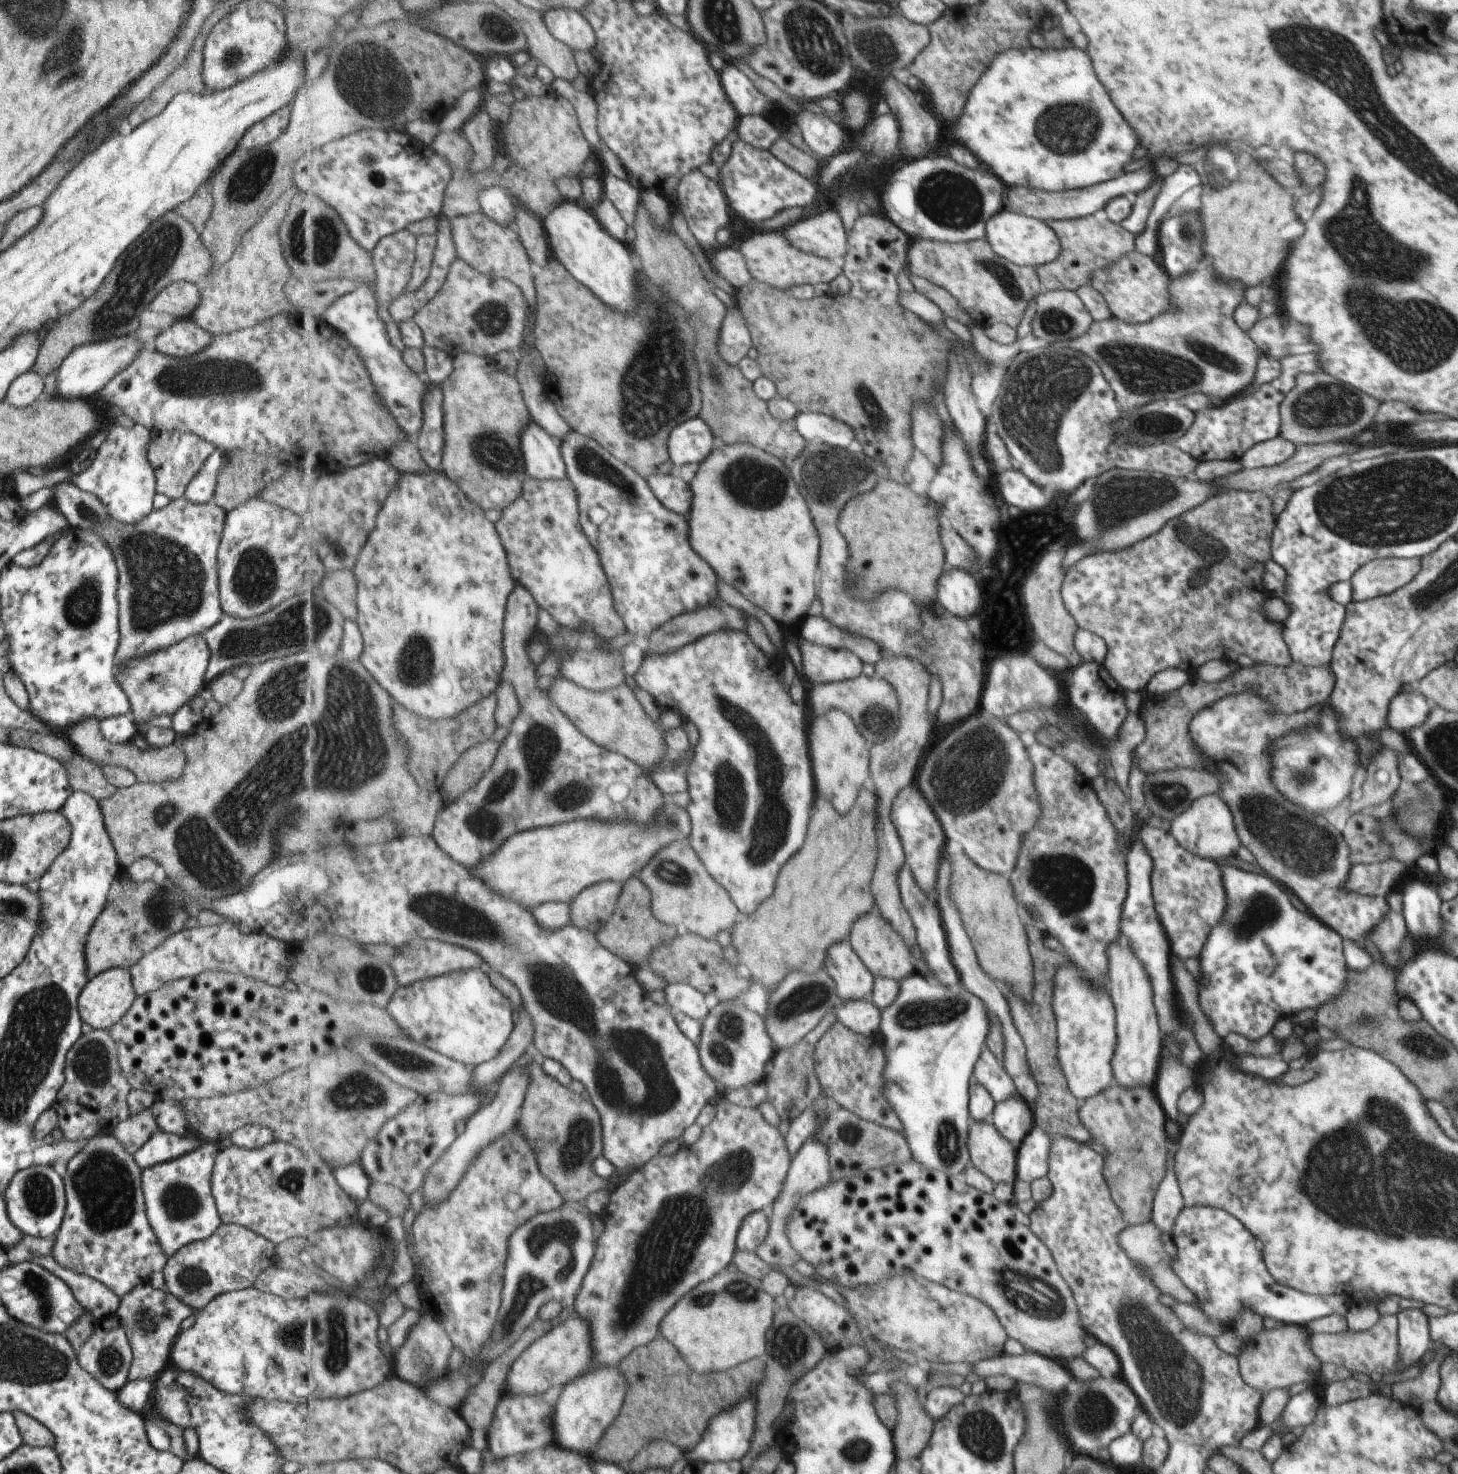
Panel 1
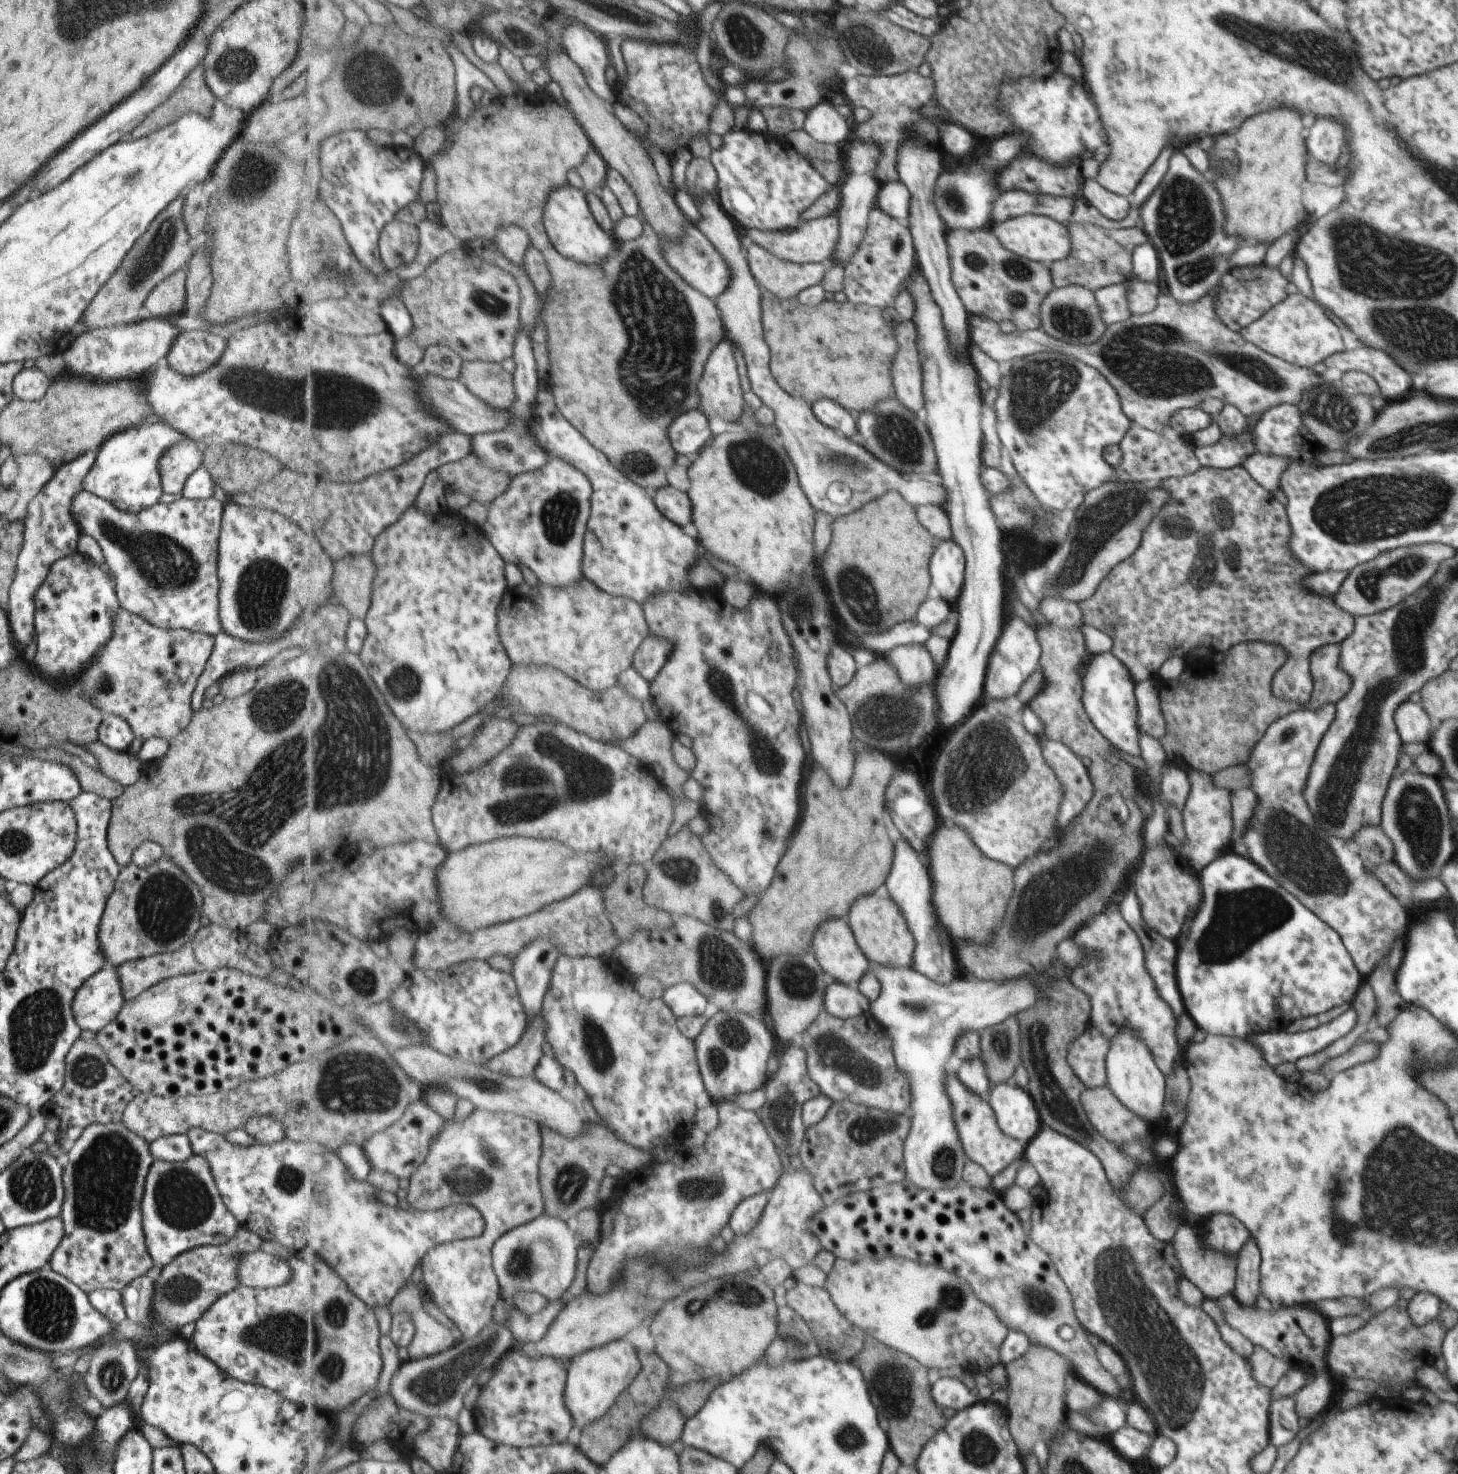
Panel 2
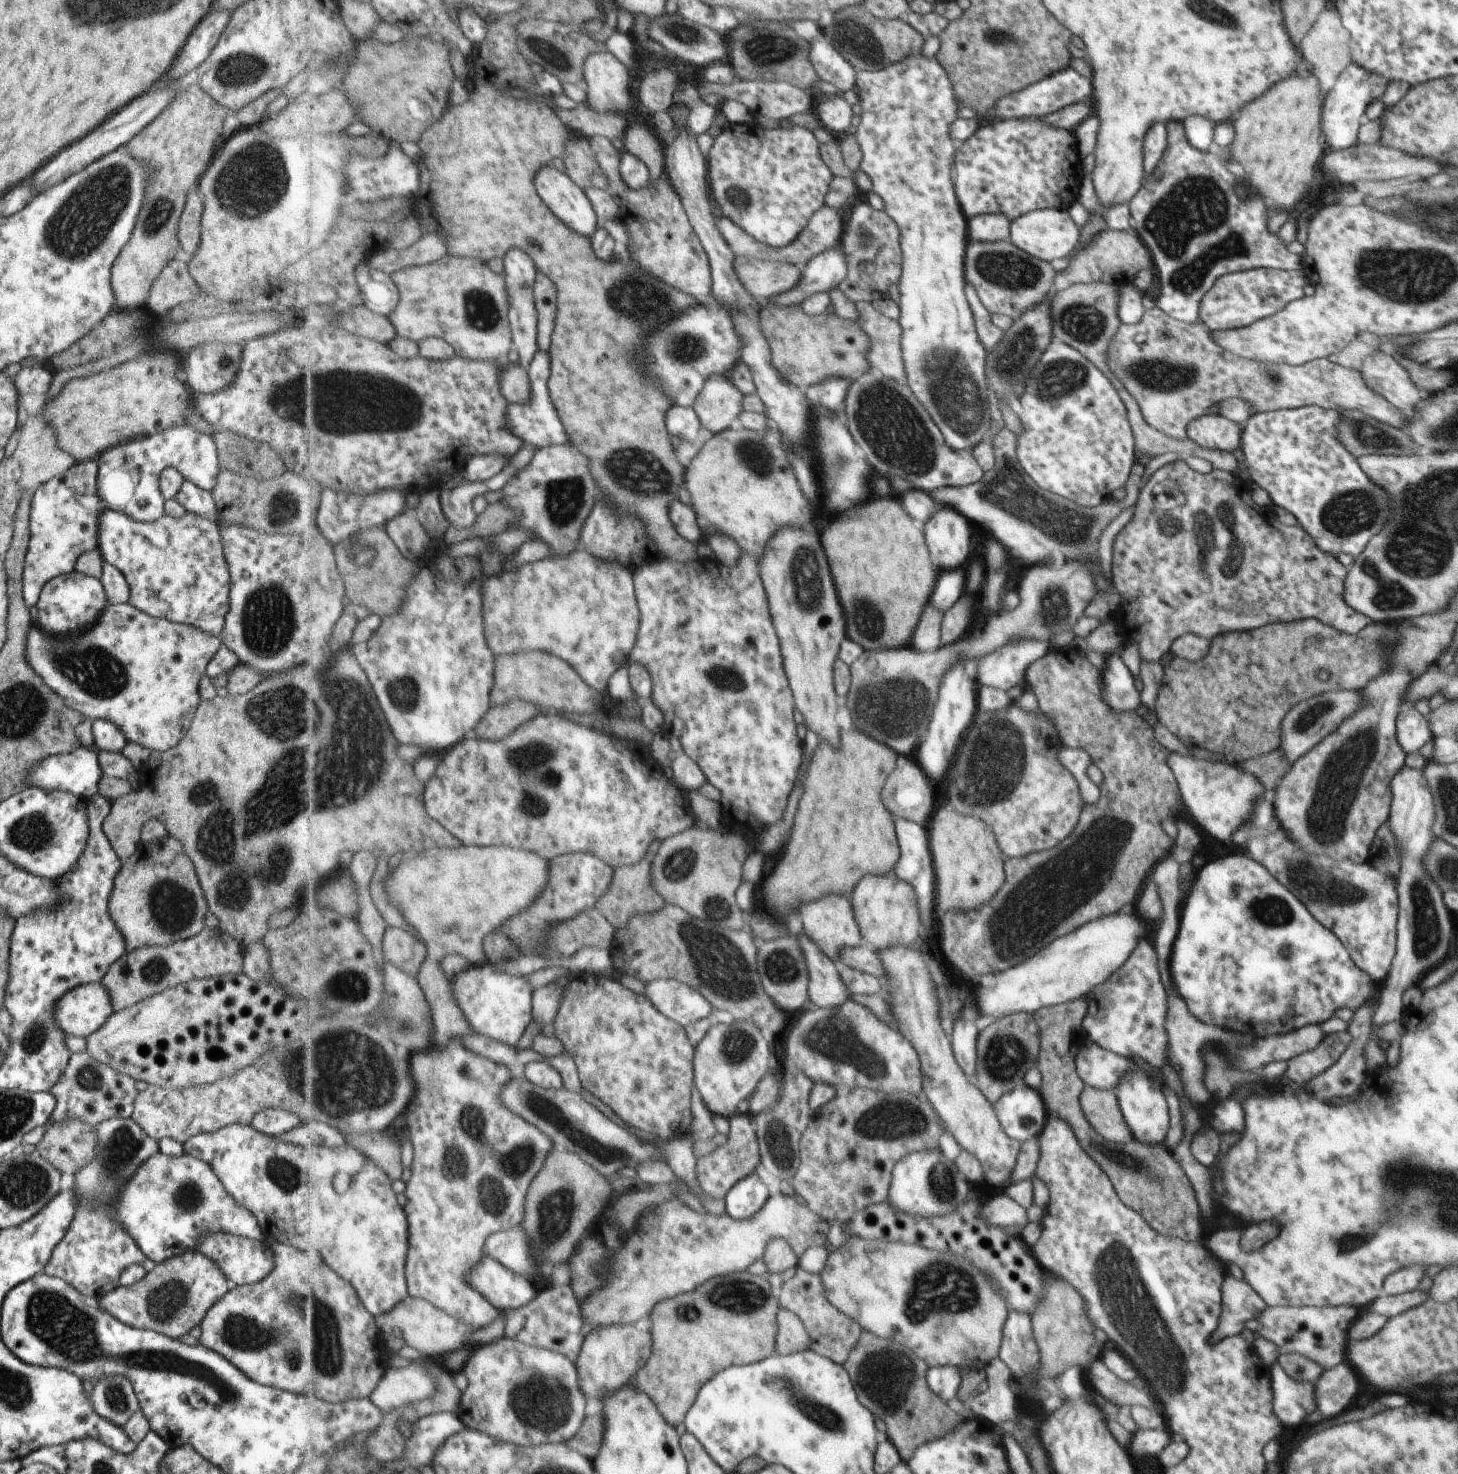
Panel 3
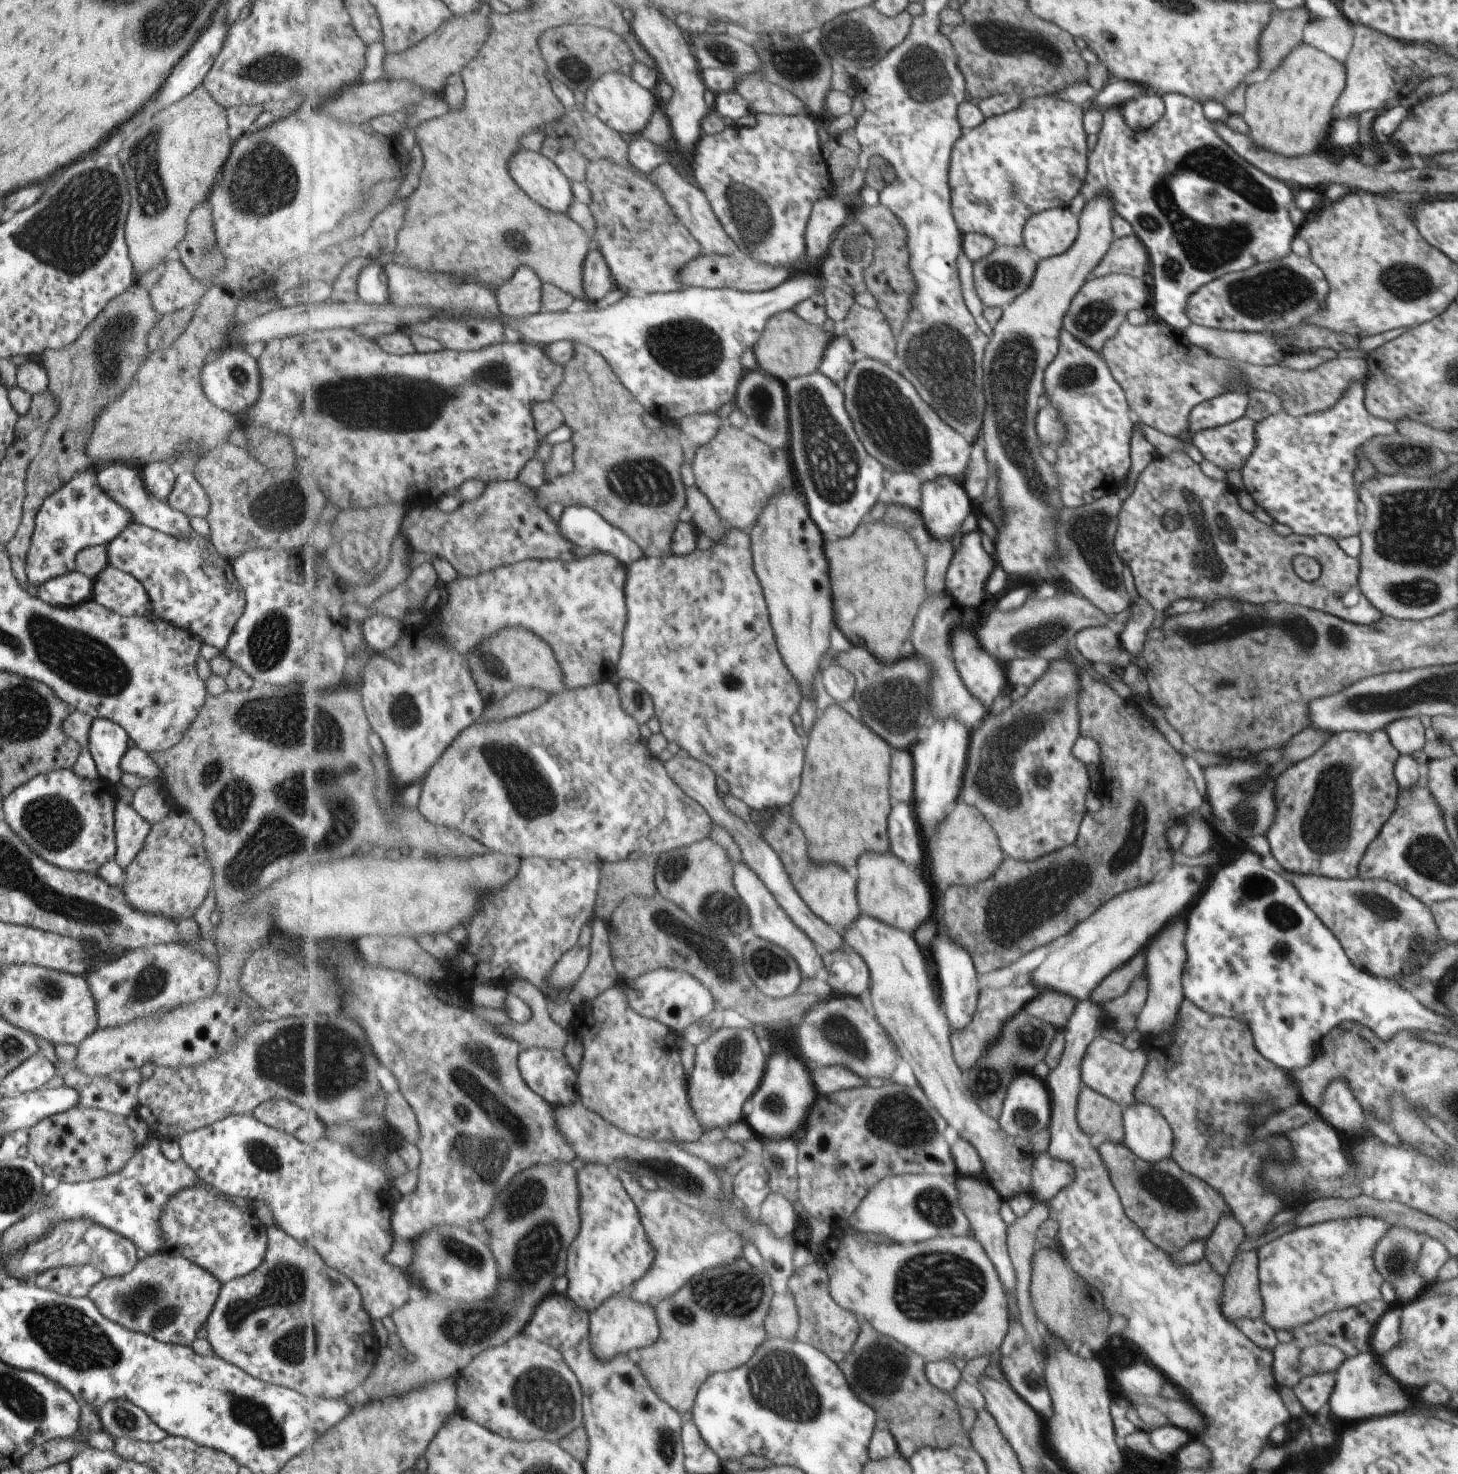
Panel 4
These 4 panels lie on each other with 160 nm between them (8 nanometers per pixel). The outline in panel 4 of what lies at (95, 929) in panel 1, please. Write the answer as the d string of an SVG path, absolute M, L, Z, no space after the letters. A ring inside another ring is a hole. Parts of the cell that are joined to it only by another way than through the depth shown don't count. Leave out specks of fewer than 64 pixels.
M171 809L156 823L151 824L147 840L144 841L140 851L133 857L133 860L124 870L121 888L127 902L138 911L144 913L155 913L176 919L177 917L191 917L191 912L196 910L207 892L211 889L213 869L204 844L200 824L195 822L187 812Z

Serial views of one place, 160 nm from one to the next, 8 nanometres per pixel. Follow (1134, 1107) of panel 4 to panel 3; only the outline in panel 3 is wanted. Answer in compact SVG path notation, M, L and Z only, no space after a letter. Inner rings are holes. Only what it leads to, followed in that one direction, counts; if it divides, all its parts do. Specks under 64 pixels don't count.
M1137 1062L1123 1076L1118 1082L1118 1088L1115 1089L1115 1095L1119 1101L1123 1120L1133 1140L1144 1145L1163 1144L1168 1132L1168 1103L1167 1098L1163 1095L1162 1087L1153 1084L1149 1076L1143 1070L1139 1070Z

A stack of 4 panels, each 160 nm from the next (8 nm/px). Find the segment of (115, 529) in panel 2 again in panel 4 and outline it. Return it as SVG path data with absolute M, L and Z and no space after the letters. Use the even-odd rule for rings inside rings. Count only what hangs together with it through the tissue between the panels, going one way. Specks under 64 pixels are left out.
M131 522L109 542L106 546L106 555L109 565L130 574L143 586L152 606L153 616L200 636L203 643L223 652L233 625L243 612L245 602L240 584L230 572L231 565L218 555L209 538L201 538L192 530L187 539L178 539L148 526Z

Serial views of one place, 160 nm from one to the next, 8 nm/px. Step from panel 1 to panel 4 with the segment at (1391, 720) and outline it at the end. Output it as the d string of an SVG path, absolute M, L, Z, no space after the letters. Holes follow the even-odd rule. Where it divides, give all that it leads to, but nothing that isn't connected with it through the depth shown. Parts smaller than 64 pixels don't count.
M1403 717L1389 723L1383 730L1400 755L1411 756L1425 744L1423 729L1418 717Z

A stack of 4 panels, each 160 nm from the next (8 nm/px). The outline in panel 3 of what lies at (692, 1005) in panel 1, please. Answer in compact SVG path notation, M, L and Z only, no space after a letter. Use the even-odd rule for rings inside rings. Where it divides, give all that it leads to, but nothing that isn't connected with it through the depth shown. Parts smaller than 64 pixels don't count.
M677 979L651 981L646 994L659 1012L686 1028L706 1019L715 1007L702 992Z

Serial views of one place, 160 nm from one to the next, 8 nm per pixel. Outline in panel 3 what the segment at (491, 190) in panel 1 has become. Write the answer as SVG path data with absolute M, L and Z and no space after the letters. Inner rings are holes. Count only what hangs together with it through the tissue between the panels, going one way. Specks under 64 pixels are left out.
M521 249L509 251L503 258L504 271L506 276L506 288L509 295L509 320L512 325L514 347L518 352L519 364L528 370L538 348L538 310L534 295L534 284L538 275L538 268L534 260Z

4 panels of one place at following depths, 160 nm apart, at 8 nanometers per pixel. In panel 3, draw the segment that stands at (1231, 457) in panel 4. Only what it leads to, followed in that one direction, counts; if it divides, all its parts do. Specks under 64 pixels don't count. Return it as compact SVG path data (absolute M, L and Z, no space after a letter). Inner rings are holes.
M1219 414L1201 415L1186 427L1187 437L1197 446L1230 453L1240 446L1241 431L1236 422Z

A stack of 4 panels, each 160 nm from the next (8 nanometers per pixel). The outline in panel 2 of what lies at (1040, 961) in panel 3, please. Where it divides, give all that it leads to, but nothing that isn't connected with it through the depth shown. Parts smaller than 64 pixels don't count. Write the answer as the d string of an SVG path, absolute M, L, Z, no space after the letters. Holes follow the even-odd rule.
M1063 939L1060 940L1054 948L1054 954L1056 955L1056 961L1051 961L1050 965L1046 968L1043 969L1040 972L1040 976L1044 977L1044 979L1040 980L1040 983L1038 983L1038 972L1035 971L1034 973L1031 973L1030 975L1023 975L1022 977L1015 977L1014 979L1007 979L1006 981L994 981L991 979L971 979L970 977L966 976L964 979L957 979L955 981L953 981L951 984L948 985L940 985L937 984L936 982L933 982L933 980L931 980L930 978L927 978L926 976L923 976L923 974L921 974L918 970L915 970L913 966L911 967L907 967L907 968L903 968L903 967L894 967L894 966L887 966L881 963L873 963L870 961L870 968L869 970L871 970L871 972L873 972L873 974L875 974L875 976L881 981L881 994L877 997L877 1000L871 1001L871 1006L870 1006L870 1010L869 1012L871 1012L873 1014L873 1016L875 1016L875 1018L878 1020L879 1024L881 1024L885 1030L887 1030L888 1035L892 1038L893 1042L894 1042L894 1052L895 1052L895 1056L896 1056L896 1061L897 1064L900 1066L901 1070L904 1073L908 1074L908 1077L910 1078L910 1081L912 1082L912 1108L911 1108L911 1112L912 1112L912 1130L909 1133L908 1136L908 1140L907 1142L904 1144L904 1165L906 1168L906 1181L908 1183L911 1183L912 1185L915 1185L918 1189L920 1190L937 1190L937 1189L944 1189L944 1188L955 1188L957 1185L961 1185L963 1183L965 1183L964 1180L964 1170L965 1168L967 1168L967 1162L968 1160L968 1156L966 1155L966 1151L963 1150L963 1146L961 1146L961 1141L959 1138L959 1133L956 1127L956 1123L954 1122L954 1114L953 1114L953 1108L952 1108L952 1100L949 1098L948 1092L946 1091L946 1086L945 1086L945 1079L946 1076L949 1074L949 1070L953 1067L953 1065L951 1064L951 1058L953 1058L954 1056L954 1050L955 1050L955 1043L956 1040L958 1039L959 1035L962 1035L965 1031L968 1030L972 1030L977 1032L977 1034L979 1034L980 1030L983 1030L985 1027L1000 1023L1002 1020L1005 1020L1008 1018L1008 1016L1013 1016L1016 1015L1018 1012L1024 1011L1025 1009L1031 1008L1035 1003L1036 1000L1038 999L1038 995L1042 992L1042 989L1044 988L1044 985L1048 982L1048 981L1055 981L1058 978L1058 975L1060 974L1061 977L1069 977L1069 982L1070 982L1070 976L1073 972L1073 970L1076 968L1076 966L1078 965L1077 962L1081 962L1081 960L1085 961L1086 960L1086 956L1085 954L1087 954L1087 952L1085 952L1085 950L1083 950L1083 948L1081 948L1081 950L1079 950L1079 948L1077 948L1077 946L1075 946L1075 944L1073 944L1073 940L1071 939Z

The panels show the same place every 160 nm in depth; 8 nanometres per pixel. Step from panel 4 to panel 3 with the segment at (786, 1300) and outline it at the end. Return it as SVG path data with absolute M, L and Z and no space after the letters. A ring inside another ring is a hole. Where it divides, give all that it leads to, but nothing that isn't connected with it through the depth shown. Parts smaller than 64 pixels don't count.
M781 1307L778 1315L776 1352L782 1355L793 1354L809 1348L811 1340L804 1322L792 1310Z

